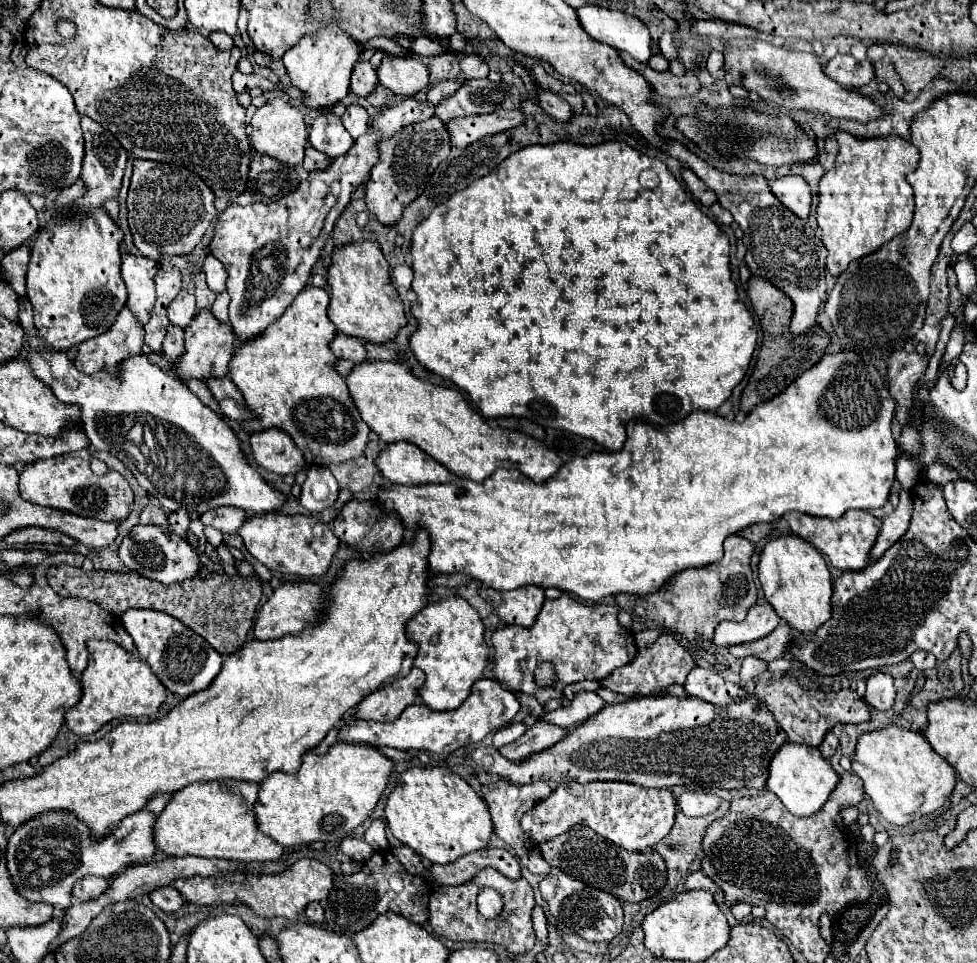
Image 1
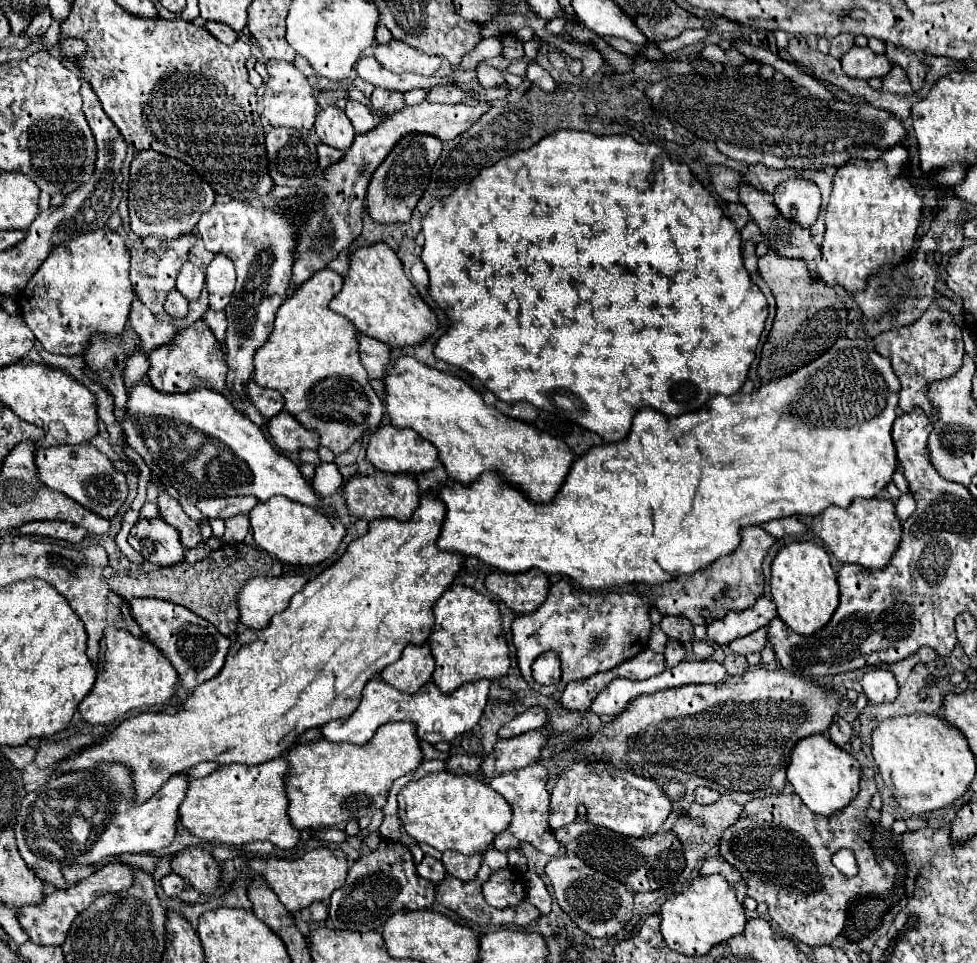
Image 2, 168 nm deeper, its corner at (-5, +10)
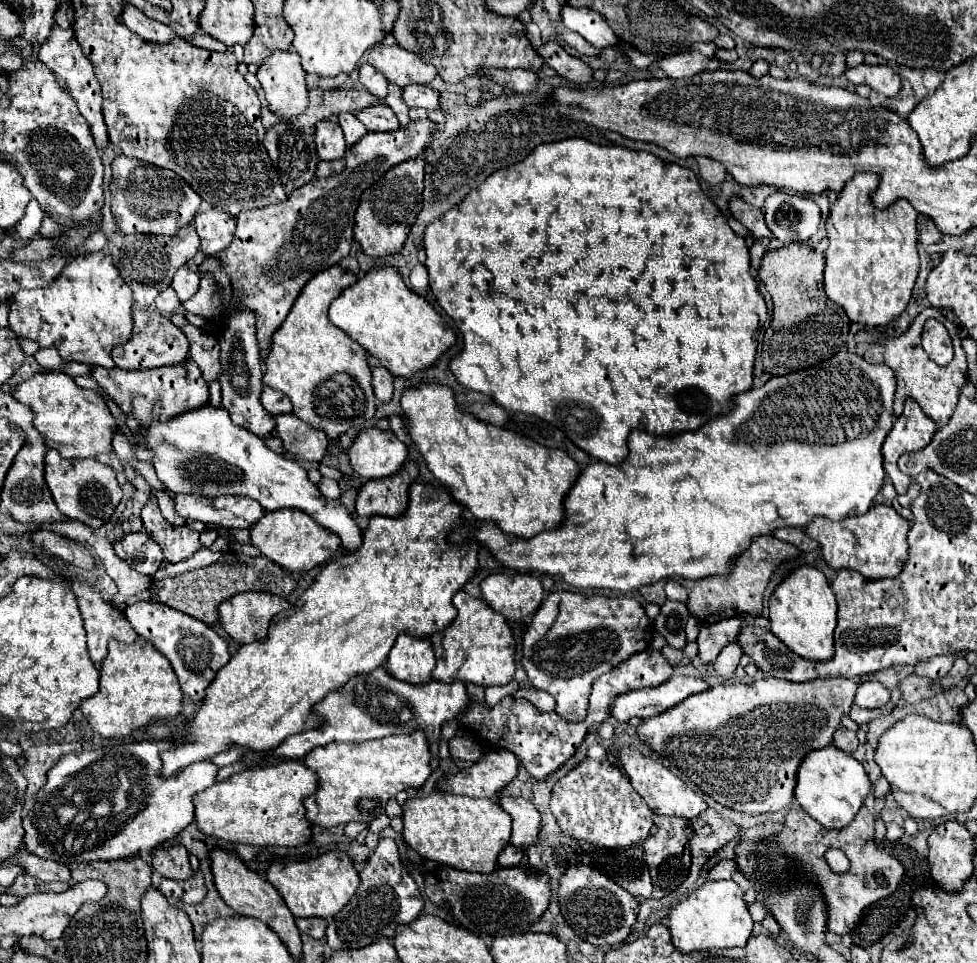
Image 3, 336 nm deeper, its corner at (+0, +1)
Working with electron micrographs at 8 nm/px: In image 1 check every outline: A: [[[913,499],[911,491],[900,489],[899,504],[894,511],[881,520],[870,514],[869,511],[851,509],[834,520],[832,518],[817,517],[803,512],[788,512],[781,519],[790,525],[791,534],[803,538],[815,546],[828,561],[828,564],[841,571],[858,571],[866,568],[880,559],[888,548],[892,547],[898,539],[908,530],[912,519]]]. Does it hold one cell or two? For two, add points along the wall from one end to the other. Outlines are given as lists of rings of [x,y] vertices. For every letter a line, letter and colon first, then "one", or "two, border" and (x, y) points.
A: two, border (881, 520), (876, 539), (869, 551), (868, 564)

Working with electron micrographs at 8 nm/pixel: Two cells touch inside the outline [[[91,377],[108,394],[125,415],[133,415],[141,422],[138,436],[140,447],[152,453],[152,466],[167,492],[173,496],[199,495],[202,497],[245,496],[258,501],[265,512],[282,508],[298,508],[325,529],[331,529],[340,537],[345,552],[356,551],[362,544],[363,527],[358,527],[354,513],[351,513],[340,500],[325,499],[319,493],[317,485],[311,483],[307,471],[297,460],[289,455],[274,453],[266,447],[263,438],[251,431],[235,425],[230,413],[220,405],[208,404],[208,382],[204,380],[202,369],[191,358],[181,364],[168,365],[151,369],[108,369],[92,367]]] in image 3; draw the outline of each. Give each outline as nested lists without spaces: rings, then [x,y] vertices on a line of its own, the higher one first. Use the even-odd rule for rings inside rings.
[[[191,358],[181,364],[168,365],[151,369],[108,369],[92,367],[91,377],[108,394],[125,415],[133,415],[146,425],[152,420],[166,421],[179,413],[208,404],[208,382],[204,380],[202,369]]]
[[[204,404],[166,421],[152,420],[140,425],[138,436],[140,447],[152,453],[157,477],[172,497],[245,496],[258,501],[265,512],[298,508],[321,527],[334,531],[345,552],[356,551],[362,544],[363,527],[354,523],[358,522],[354,513],[340,500],[325,499],[293,457],[274,453],[266,447],[263,438],[235,425],[223,405]]]

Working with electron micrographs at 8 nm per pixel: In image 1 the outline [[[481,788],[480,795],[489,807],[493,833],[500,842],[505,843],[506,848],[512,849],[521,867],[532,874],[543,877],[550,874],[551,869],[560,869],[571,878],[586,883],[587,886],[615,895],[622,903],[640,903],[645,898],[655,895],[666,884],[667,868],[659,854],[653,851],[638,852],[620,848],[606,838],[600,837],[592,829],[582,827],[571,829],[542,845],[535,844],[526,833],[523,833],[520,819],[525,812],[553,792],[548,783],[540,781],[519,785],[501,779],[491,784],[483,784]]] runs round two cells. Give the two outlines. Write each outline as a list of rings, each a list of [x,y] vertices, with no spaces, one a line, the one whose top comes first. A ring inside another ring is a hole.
[[[501,779],[491,784],[483,784],[481,788],[482,792],[480,795],[484,803],[489,807],[493,833],[497,835],[499,841],[505,843],[506,848],[512,849],[513,855],[519,860],[519,864],[523,869],[527,869],[532,874],[538,874],[541,877],[550,874],[551,866],[542,858],[539,845],[535,844],[526,833],[523,833],[520,827],[522,815],[531,810],[536,803],[548,798],[550,793],[553,792],[548,783],[540,781],[519,785],[513,784],[506,779]]]
[[[580,827],[568,830],[565,834],[539,845],[539,848],[542,858],[550,864],[551,869],[560,869],[587,886],[613,894],[622,903],[640,903],[655,895],[667,881],[667,868],[659,854],[620,848],[592,829]]]

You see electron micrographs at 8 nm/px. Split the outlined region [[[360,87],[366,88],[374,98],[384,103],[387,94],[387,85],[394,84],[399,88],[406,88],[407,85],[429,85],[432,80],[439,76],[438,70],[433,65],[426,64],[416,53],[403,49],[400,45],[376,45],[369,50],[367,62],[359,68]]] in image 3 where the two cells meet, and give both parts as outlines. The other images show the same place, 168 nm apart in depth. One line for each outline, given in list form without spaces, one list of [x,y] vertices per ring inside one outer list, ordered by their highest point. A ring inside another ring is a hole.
[[[376,45],[369,50],[368,64],[386,77],[389,84],[406,88],[407,85],[429,85],[439,76],[433,65],[426,64],[416,53],[400,45]]]
[[[368,62],[361,64],[359,74],[360,87],[366,88],[369,93],[372,93],[374,98],[384,103],[387,96],[387,85],[389,85],[386,77],[382,73],[379,73],[375,67],[368,64]]]

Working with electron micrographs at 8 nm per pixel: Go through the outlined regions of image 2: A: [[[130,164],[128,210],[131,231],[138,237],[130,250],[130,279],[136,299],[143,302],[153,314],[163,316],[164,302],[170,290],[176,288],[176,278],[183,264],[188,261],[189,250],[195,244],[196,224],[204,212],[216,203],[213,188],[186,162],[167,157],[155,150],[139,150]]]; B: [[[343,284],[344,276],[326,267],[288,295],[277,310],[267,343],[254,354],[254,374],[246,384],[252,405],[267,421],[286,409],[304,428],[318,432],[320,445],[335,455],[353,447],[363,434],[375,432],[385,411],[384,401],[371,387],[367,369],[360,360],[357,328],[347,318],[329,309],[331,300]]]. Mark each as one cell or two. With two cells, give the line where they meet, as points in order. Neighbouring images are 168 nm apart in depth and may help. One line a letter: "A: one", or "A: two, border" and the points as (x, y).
A: two, border (194, 231), (192, 230), (170, 239), (159, 238), (150, 234), (138, 237)
B: two, border (252, 380), (260, 386), (277, 390), (282, 395), (284, 408)

